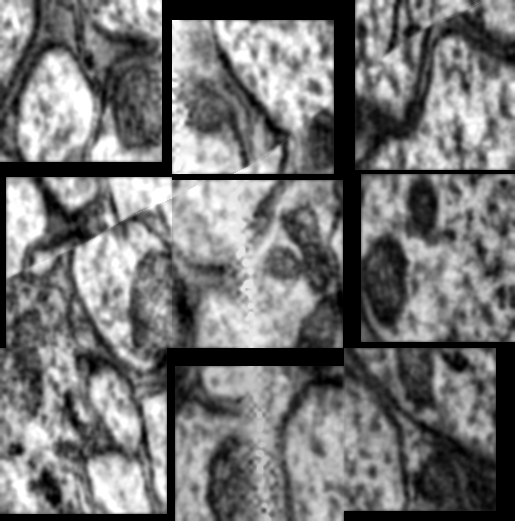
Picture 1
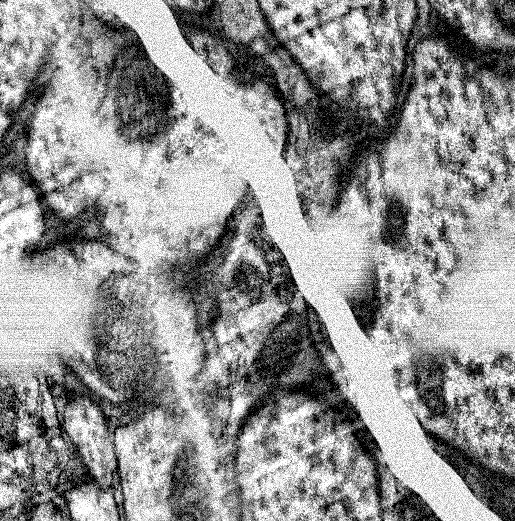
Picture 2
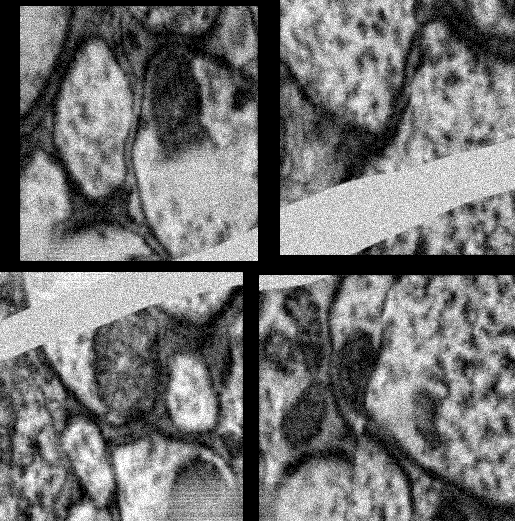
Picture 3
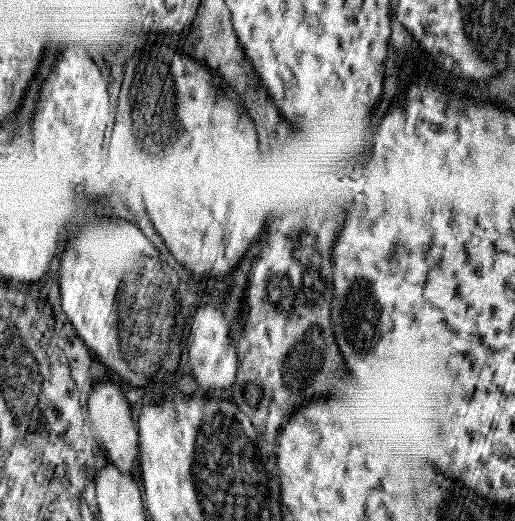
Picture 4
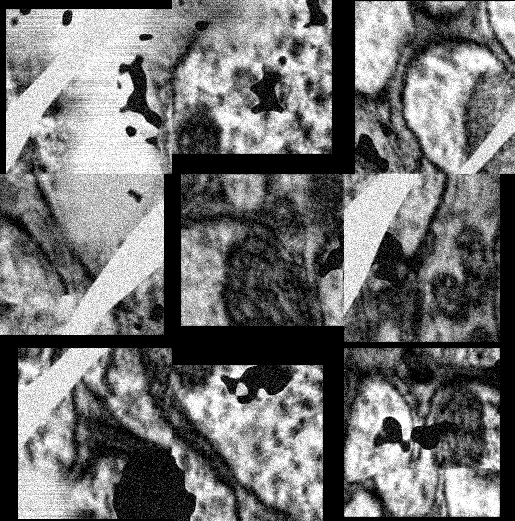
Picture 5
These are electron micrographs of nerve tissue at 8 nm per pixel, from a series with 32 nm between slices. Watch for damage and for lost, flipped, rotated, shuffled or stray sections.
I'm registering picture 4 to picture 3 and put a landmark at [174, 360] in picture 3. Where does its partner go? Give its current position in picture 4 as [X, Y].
[195, 312]

